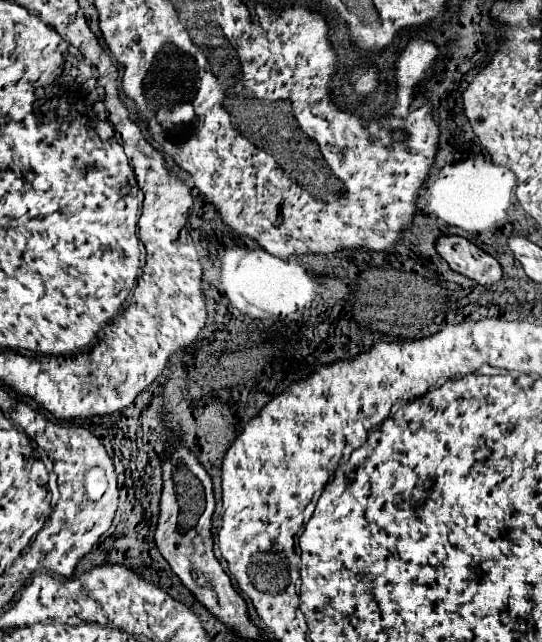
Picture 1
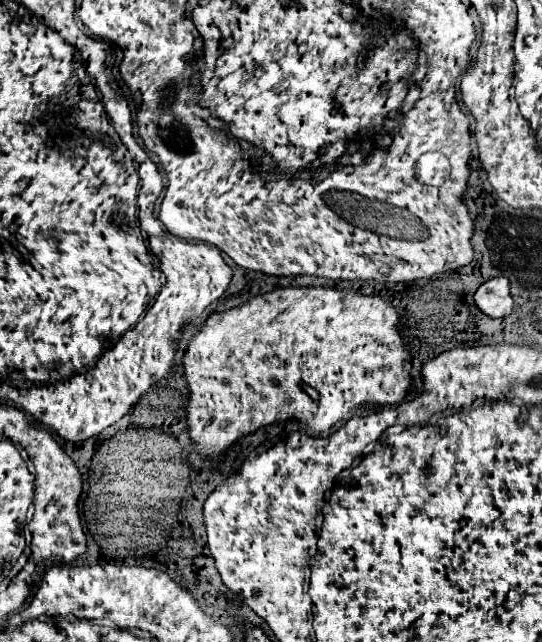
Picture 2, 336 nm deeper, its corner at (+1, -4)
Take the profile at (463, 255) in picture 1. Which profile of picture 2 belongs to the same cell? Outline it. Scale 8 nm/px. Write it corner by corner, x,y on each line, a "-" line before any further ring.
497,276
481,284
475,292
475,304
491,318
509,316
513,308
513,298
509,294
509,278

